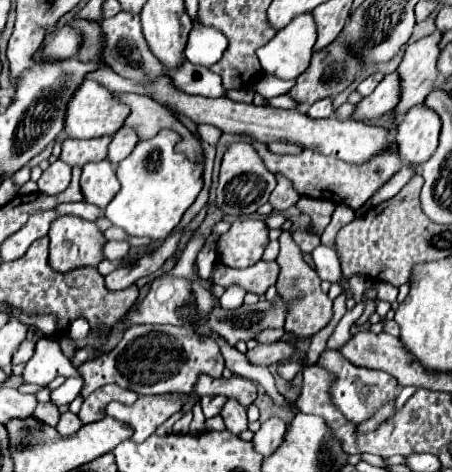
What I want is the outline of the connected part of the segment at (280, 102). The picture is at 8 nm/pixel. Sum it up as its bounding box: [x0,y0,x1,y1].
[266,95,298,109]

